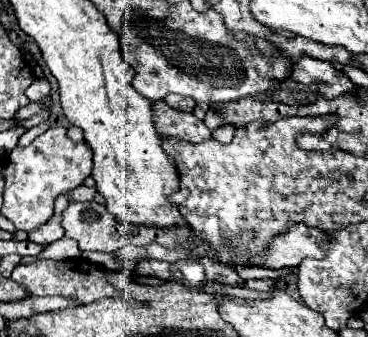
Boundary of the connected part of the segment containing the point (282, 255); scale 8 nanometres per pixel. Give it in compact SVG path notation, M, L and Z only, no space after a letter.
M295 224L283 236L275 236L269 244L269 250L261 254L255 264L265 268L289 268L299 266L305 258L323 258L323 250L319 244L329 242L329 234L319 228L307 228Z

